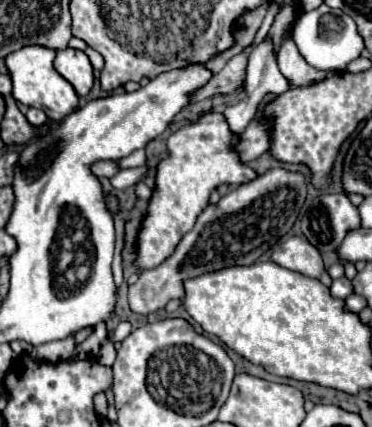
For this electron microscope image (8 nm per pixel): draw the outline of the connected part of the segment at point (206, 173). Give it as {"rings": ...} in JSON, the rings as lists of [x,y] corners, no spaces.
{"rings":[[[204,113],[196,123],[186,125],[168,137],[166,144],[170,155],[160,161],[156,171],[156,189],[148,205],[144,227],[138,235],[136,265],[142,269],[154,269],[168,259],[180,239],[194,227],[198,215],[208,205],[210,193],[218,185],[242,185],[258,177],[254,169],[240,163],[238,153],[232,149],[234,143],[236,137],[230,133],[228,123],[220,113]]]}

